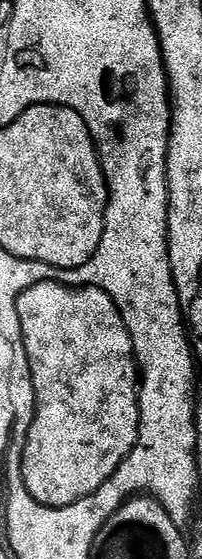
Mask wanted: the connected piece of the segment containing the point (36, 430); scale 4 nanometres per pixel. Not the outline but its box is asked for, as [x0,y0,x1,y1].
[16,281,140,509]

